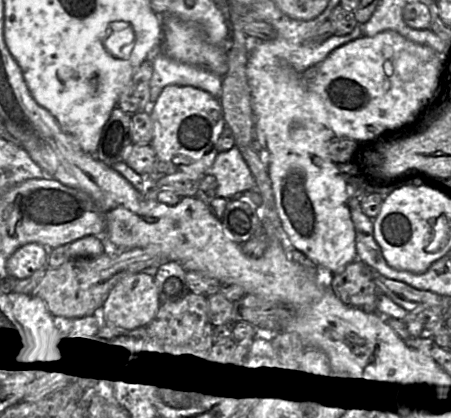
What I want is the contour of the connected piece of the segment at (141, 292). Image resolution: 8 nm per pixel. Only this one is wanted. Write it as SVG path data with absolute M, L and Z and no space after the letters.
M139 272L123 277L111 289L100 317L105 323L125 329L146 328L159 306L154 278Z

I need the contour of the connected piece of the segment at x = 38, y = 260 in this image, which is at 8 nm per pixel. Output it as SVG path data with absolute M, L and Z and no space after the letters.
M29 243L18 248L6 260L9 277L25 279L36 270L47 266L48 249L38 243Z

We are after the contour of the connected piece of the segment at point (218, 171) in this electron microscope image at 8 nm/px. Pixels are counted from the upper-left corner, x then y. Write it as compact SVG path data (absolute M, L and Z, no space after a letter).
M237 146L217 154L207 171L217 180L217 197L231 200L251 191L256 181Z

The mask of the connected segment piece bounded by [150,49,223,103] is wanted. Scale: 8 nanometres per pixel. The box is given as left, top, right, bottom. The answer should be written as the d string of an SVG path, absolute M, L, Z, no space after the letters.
M161 50L152 54L153 74L150 81L151 102L169 85L192 86L204 90L219 99L222 96L223 77L199 66L173 60Z

